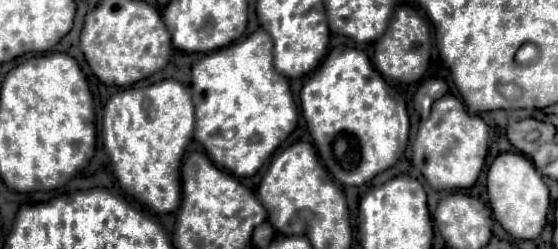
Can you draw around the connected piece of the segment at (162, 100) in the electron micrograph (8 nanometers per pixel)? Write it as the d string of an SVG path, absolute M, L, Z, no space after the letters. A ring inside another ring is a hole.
M192 73L190 88L178 80L162 80L143 88L124 88L110 96L102 116L102 142L122 190L156 214L174 212L180 206L180 164L192 130Z

